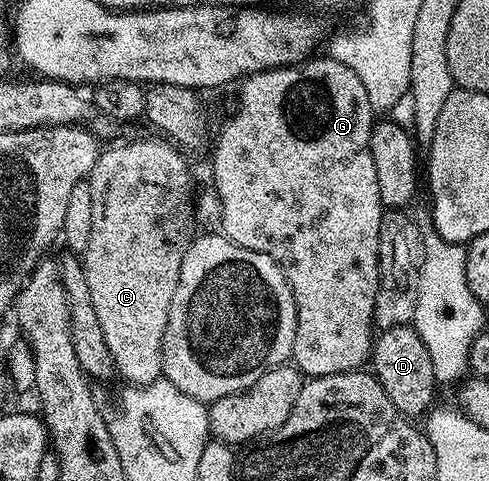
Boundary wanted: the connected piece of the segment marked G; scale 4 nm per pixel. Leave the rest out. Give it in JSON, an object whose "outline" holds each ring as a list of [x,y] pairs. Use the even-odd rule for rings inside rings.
{"outline":[[[310,58],[287,68],[272,68],[257,72],[240,81],[237,92],[237,109],[233,117],[221,128],[221,138],[217,142],[217,154],[213,158],[213,183],[211,188],[217,193],[221,203],[220,231],[231,242],[244,248],[267,254],[281,267],[289,280],[293,301],[297,307],[297,333],[293,343],[292,363],[298,372],[306,377],[331,376],[344,372],[356,372],[361,364],[370,359],[375,339],[373,315],[377,306],[377,292],[381,289],[381,259],[379,258],[379,230],[383,205],[379,198],[379,178],[375,178],[375,158],[371,158],[369,139],[375,127],[375,111],[367,98],[366,87],[354,70],[332,58],[317,60]]]}

